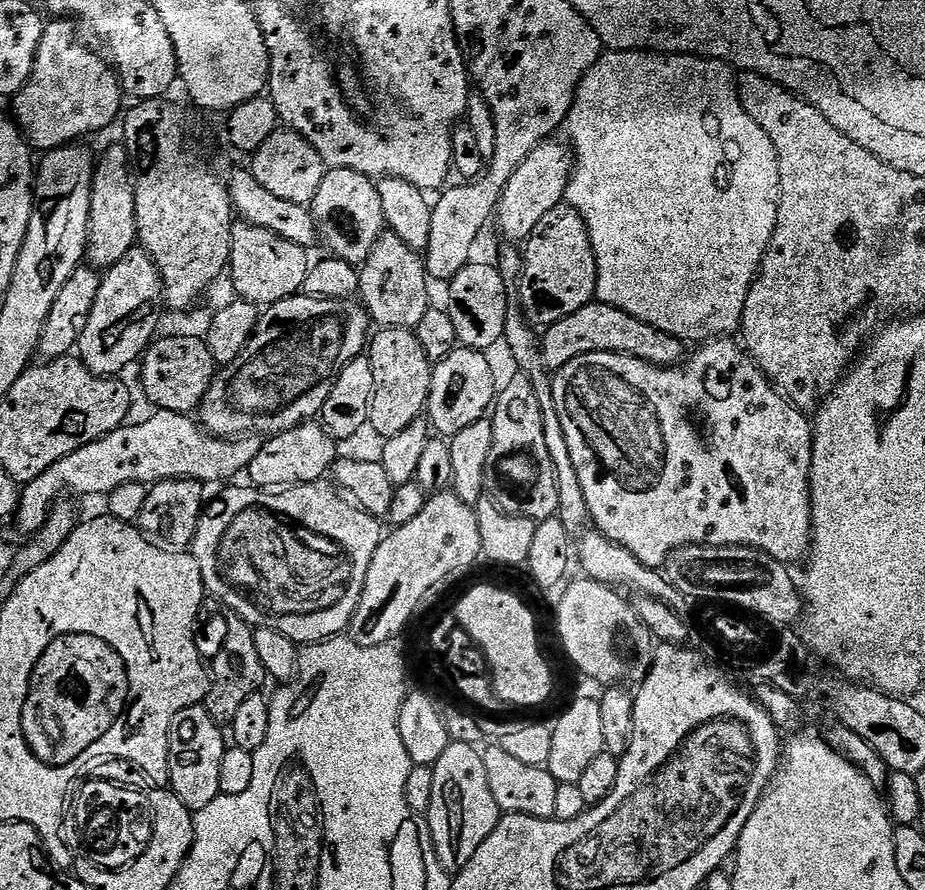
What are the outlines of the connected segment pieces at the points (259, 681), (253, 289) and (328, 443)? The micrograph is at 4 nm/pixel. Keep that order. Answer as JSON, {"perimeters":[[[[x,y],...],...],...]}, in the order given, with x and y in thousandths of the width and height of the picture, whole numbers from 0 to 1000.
{"perimeters":[[[[254,690],[245,693],[246,702],[242,706],[242,720],[234,733],[234,738],[227,742],[227,758],[229,773],[219,789],[219,796],[225,799],[231,812],[239,816],[249,816],[253,811],[253,802],[266,790],[270,780],[282,776],[286,771],[288,756],[278,727],[275,726],[275,706]]],[[[267,249],[252,251],[249,310],[251,306],[254,331],[278,344],[299,342],[302,337],[321,331],[329,322],[329,313],[335,300],[333,288],[330,280],[318,272],[309,272],[309,267],[292,258],[283,258],[283,254]]],[[[346,474],[324,476],[308,485],[299,485],[286,493],[279,515],[270,519],[266,527],[271,543],[286,551],[302,551],[317,544],[341,544],[356,534],[357,527],[365,516],[364,496],[358,485]]]]}

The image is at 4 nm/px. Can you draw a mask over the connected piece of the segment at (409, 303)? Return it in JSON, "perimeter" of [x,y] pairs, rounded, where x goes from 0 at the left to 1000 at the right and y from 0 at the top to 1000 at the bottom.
{"perimeter":[[[423,258],[404,272],[404,281],[400,281],[398,296],[388,302],[388,336],[398,351],[399,361],[408,370],[440,369],[448,371],[457,354],[463,352],[463,319],[465,311],[458,298],[457,287],[435,272]]]}

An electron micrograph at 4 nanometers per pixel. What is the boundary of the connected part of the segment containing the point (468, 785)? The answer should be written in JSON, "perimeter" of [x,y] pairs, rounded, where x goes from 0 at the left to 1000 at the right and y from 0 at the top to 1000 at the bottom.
{"perimeter":[[[486,834],[478,852],[466,860],[466,865],[469,870],[469,892],[465,897],[465,910],[461,913],[463,931],[474,969],[485,982],[492,982],[499,978],[499,973],[504,973],[504,969],[508,969],[508,964],[512,964],[517,951],[521,951],[521,946],[530,942],[543,919],[543,913],[538,901],[534,901],[534,892],[530,892],[530,879],[525,879],[525,856],[520,842],[514,835]]]}

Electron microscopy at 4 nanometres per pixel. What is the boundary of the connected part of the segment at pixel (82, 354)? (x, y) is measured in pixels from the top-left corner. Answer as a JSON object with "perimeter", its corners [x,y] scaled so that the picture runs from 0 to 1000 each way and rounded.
{"perimeter":[[[155,279],[141,280],[124,299],[111,307],[106,335],[102,335],[97,357],[86,376],[85,403],[104,422],[129,424],[133,413],[146,410],[159,396],[170,376],[173,349],[178,346],[177,315],[169,297]]]}

